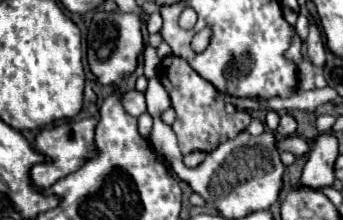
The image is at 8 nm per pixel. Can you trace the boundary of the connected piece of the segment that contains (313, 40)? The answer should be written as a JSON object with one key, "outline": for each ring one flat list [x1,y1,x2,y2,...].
{"outline":[[310,21,310,33,308,33,306,41,308,41,308,57,310,57,310,61,318,69,322,69,322,65,326,61,326,45,324,45,322,33,320,33,320,29,318,29,318,25,314,21]]}

